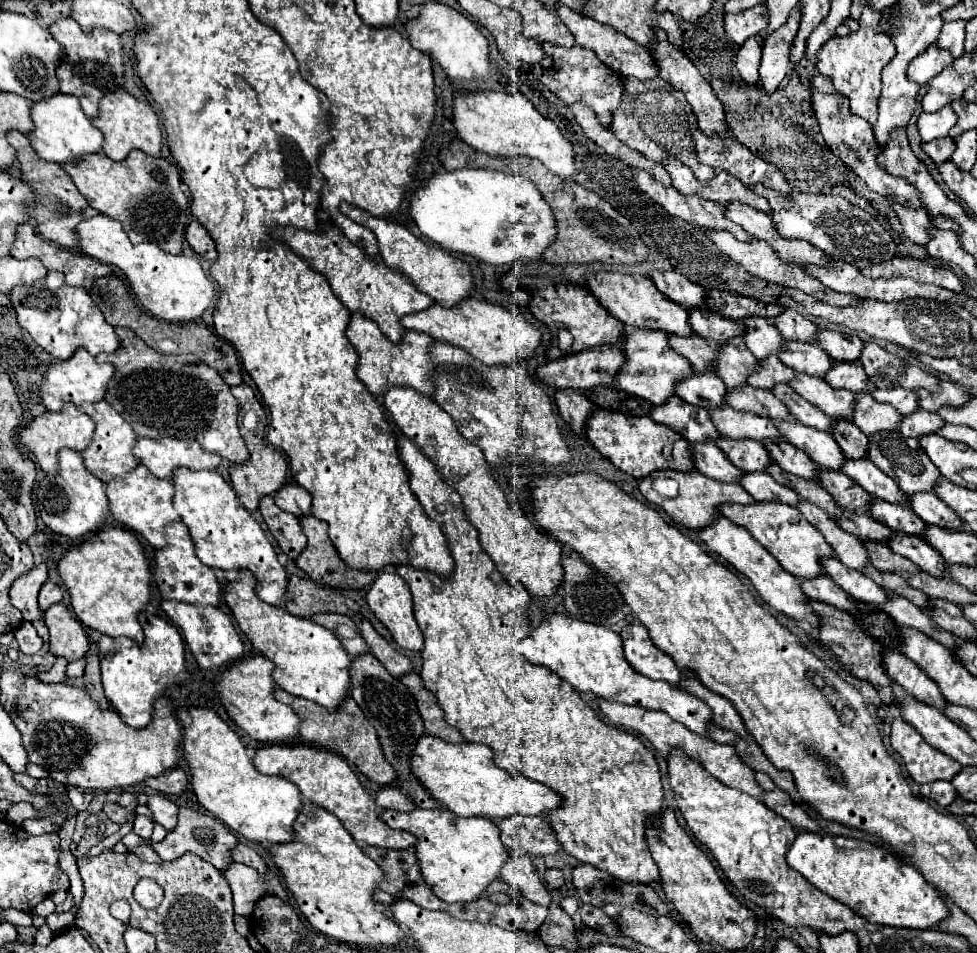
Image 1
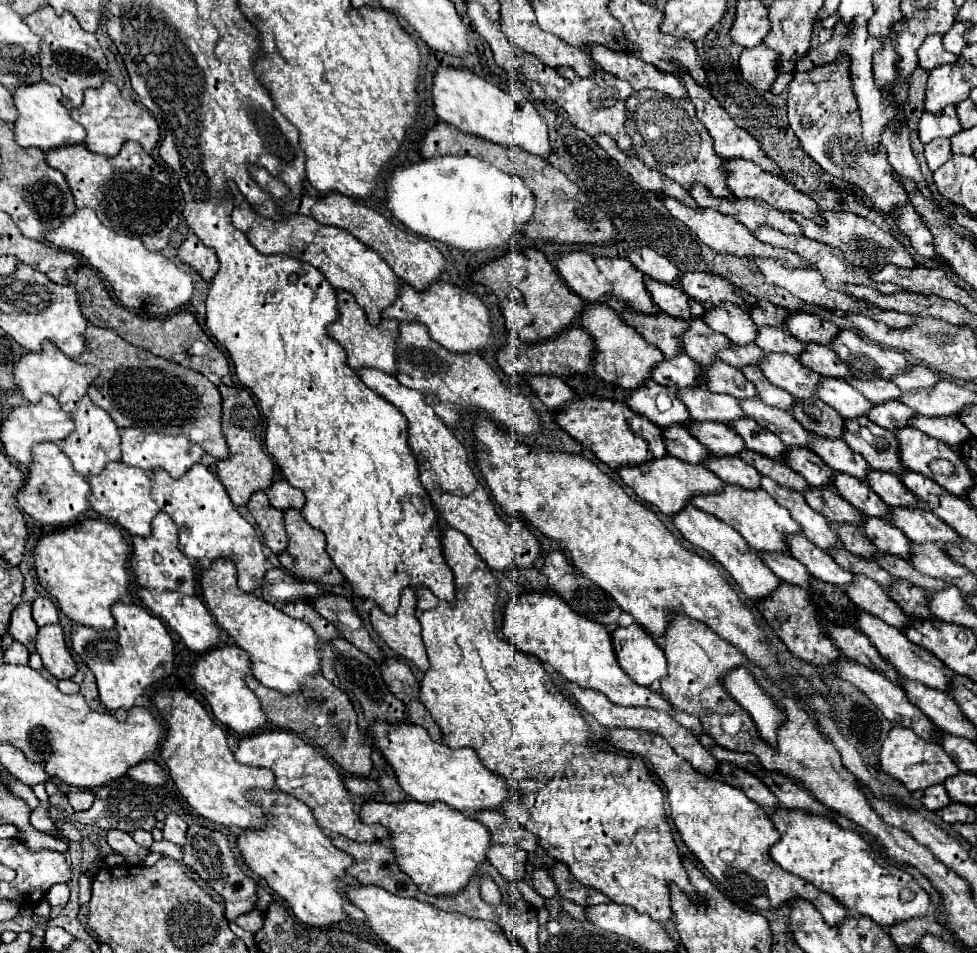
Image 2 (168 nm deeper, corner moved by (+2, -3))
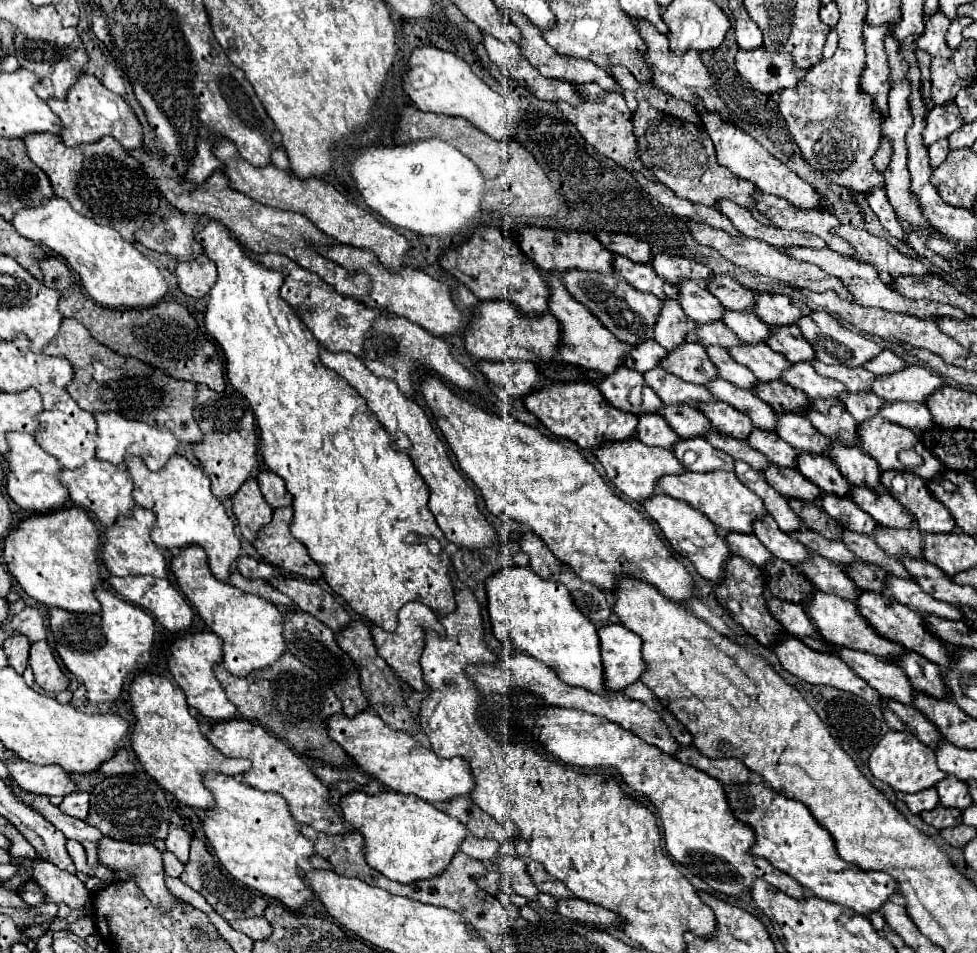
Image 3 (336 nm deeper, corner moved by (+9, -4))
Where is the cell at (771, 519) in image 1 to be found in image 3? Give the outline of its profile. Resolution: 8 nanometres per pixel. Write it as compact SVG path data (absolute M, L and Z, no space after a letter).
M683 471L679 475L661 477L657 481L657 487L669 497L687 501L691 507L705 513L711 519L711 523L715 523L723 531L753 533L751 531L753 521L767 513L763 507L763 501L755 493L751 493L739 479L735 479L733 471L711 471L711 473Z

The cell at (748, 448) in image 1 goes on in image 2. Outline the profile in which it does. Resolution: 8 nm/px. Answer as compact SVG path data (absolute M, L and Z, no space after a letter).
M692 422L690 424L690 434L700 440L714 456L738 456L746 444L738 432L734 432L726 424L714 424L714 422Z

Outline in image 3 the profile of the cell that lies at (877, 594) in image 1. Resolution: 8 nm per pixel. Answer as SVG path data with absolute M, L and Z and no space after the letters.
M763 515L753 523L753 535L773 553L773 557L779 557L791 565L797 565L809 557L809 551L799 545L799 541L787 537L787 533L775 525L771 515Z

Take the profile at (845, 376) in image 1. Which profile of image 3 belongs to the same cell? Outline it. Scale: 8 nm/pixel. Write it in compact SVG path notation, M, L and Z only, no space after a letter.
M783 325L779 329L771 329L771 341L765 343L777 353L783 353L789 363L811 361L815 357L809 341L801 335L797 325Z

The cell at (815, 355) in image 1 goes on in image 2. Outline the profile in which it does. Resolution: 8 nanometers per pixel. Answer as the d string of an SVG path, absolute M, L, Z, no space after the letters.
M758 328L756 346L764 352L776 352L776 354L790 354L798 358L802 354L802 342L790 336L788 328Z

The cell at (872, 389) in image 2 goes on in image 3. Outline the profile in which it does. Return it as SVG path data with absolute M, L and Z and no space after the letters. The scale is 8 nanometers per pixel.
M815 359L815 361L811 361L811 365L813 365L813 369L817 371L817 373L821 373L823 377L833 377L833 379L837 379L837 381L841 381L845 387L847 387L847 391L851 391L851 393L861 393L861 391L871 391L871 383L873 383L873 379L875 379L875 375L873 373L869 373L867 369L849 369L847 365L825 365L825 363L821 363L819 359Z

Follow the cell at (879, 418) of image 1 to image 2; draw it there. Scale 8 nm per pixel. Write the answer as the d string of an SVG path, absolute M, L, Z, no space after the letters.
M822 378L818 386L818 398L830 404L844 420L856 420L874 408L858 390L854 390L846 380L840 378Z

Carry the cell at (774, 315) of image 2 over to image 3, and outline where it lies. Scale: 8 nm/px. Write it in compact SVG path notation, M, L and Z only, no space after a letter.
M713 275L711 281L707 281L707 289L721 301L727 309L749 309L755 303L755 293L745 289L741 283L727 275Z

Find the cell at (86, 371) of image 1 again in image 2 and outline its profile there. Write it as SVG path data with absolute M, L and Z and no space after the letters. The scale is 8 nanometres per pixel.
M48 340L42 344L42 352L26 354L16 364L16 370L14 370L14 380L20 386L20 390L28 402L38 404L38 400L42 400L44 394L52 394L60 402L62 410L66 408L66 412L72 412L74 406L78 404L78 400L88 394L88 388L96 380L96 376L98 376L98 368L94 368L90 364L86 364L86 366L78 364L76 360L68 358L64 352L58 352L58 348L54 348L54 344L50 344Z

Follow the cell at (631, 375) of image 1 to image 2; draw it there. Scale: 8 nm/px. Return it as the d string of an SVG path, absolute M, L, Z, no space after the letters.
M586 304L584 314L580 318L580 324L588 328L596 342L596 360L594 360L594 372L610 384L616 384L624 390L636 390L640 388L646 380L650 380L650 368L658 364L658 360L664 360L662 352L654 348L652 344L646 344L638 336L636 328L630 328L622 316L618 316L610 306L606 304Z

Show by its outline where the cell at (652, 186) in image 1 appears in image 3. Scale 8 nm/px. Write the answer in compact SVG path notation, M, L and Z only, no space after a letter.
M689 221L689 229L693 233L693 237L703 243L703 245L709 245L713 249L717 249L725 259L733 261L735 265L739 267L747 267L759 275L767 275L771 279L777 279L777 281L783 281L791 287L797 287L797 289L809 289L809 291L815 291L815 293L823 293L823 291L835 291L839 297L845 297L847 301L853 301L851 299L851 293L847 293L845 285L841 285L841 281L837 277L831 277L829 273L825 273L823 269L819 269L817 265L811 265L811 263L805 263L805 261L797 261L781 251L777 251L775 247L763 243L763 241L755 241L755 239L737 239L737 237L731 237L727 235L725 231L721 229L715 229L715 227L709 227L705 223L693 223Z

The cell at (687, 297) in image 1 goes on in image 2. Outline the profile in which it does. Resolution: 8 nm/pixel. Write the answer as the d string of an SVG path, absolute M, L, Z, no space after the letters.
M640 248L640 250L630 252L628 260L630 260L640 272L644 272L646 276L650 276L650 278L656 280L656 282L676 286L678 280L680 280L678 268L676 268L670 260L666 260L664 256L660 256L658 252L654 252L654 250L650 250L650 248Z

